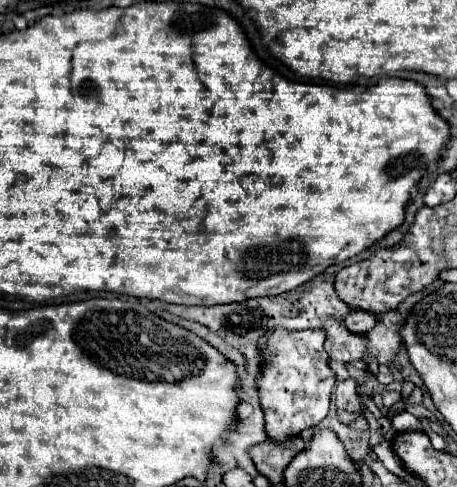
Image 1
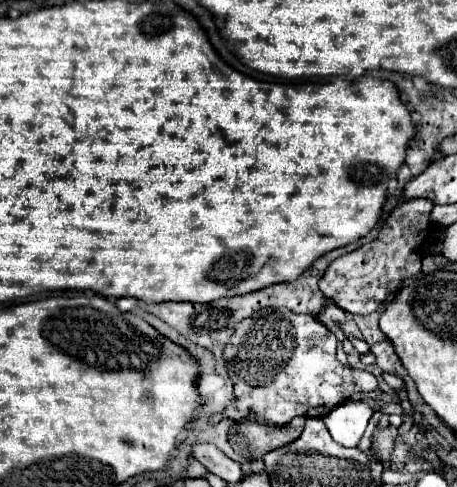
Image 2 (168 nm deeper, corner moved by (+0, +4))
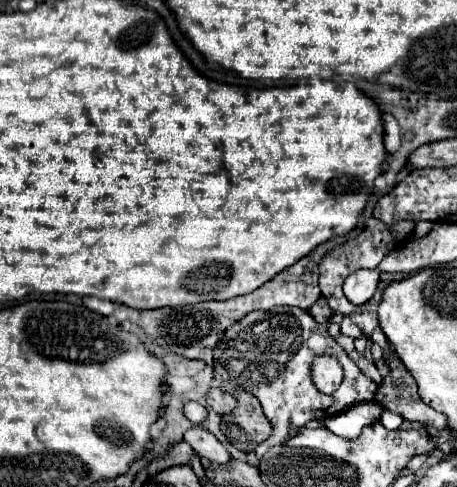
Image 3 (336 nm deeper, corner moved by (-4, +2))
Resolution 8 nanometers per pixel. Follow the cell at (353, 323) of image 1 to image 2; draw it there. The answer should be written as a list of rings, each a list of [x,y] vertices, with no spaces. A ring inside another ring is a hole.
[[[328,301],[328,303],[322,307],[322,311],[320,311],[320,315],[318,315],[316,319],[318,319],[320,323],[324,323],[326,327],[334,327],[334,325],[344,323],[346,313],[344,313],[340,307],[336,307],[332,301]]]

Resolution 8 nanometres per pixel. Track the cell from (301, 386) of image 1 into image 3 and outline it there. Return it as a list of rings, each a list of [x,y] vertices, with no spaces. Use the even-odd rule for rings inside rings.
[[[276,307],[268,311],[252,311],[244,315],[236,325],[228,327],[224,339],[214,349],[214,383],[208,393],[208,405],[218,413],[226,415],[236,409],[236,397],[218,387],[220,375],[228,373],[228,381],[242,391],[258,397],[264,415],[274,425],[270,439],[256,447],[258,460],[262,455],[290,439],[290,429],[302,429],[310,419],[326,419],[348,409],[354,403],[372,401],[376,395],[376,383],[366,377],[348,353],[330,337],[328,325],[318,325],[316,319],[298,307]],[[320,355],[332,355],[342,365],[344,377],[340,387],[332,395],[324,395],[312,381],[312,361]]]

